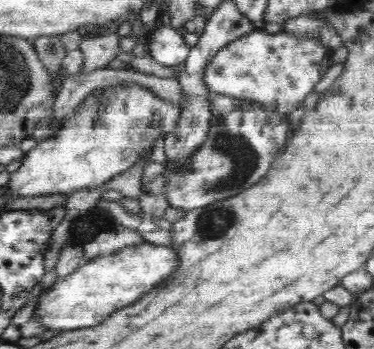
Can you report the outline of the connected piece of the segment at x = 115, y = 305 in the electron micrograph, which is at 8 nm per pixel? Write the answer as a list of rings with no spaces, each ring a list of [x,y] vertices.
[[[148,242],[122,248],[108,256],[98,256],[78,266],[72,274],[58,278],[52,288],[40,296],[40,306],[33,314],[52,330],[96,326],[116,310],[134,304],[142,295],[166,282],[176,266],[178,256],[174,249]]]

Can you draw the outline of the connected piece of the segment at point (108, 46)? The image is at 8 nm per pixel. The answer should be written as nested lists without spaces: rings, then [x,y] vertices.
[[[108,30],[107,33],[82,36],[79,49],[84,56],[82,71],[98,70],[107,67],[120,54],[120,38],[118,33]]]

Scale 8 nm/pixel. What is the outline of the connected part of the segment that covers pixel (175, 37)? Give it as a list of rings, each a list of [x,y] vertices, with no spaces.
[[[162,20],[162,28],[152,31],[152,38],[148,44],[148,54],[164,67],[174,67],[181,64],[189,56],[191,47],[184,41],[178,29],[170,27]]]

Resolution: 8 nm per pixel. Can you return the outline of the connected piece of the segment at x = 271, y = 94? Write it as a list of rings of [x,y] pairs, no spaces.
[[[260,26],[223,47],[205,71],[209,92],[253,100],[286,113],[303,109],[304,98],[321,78],[326,78],[335,53],[310,35],[270,34]]]

